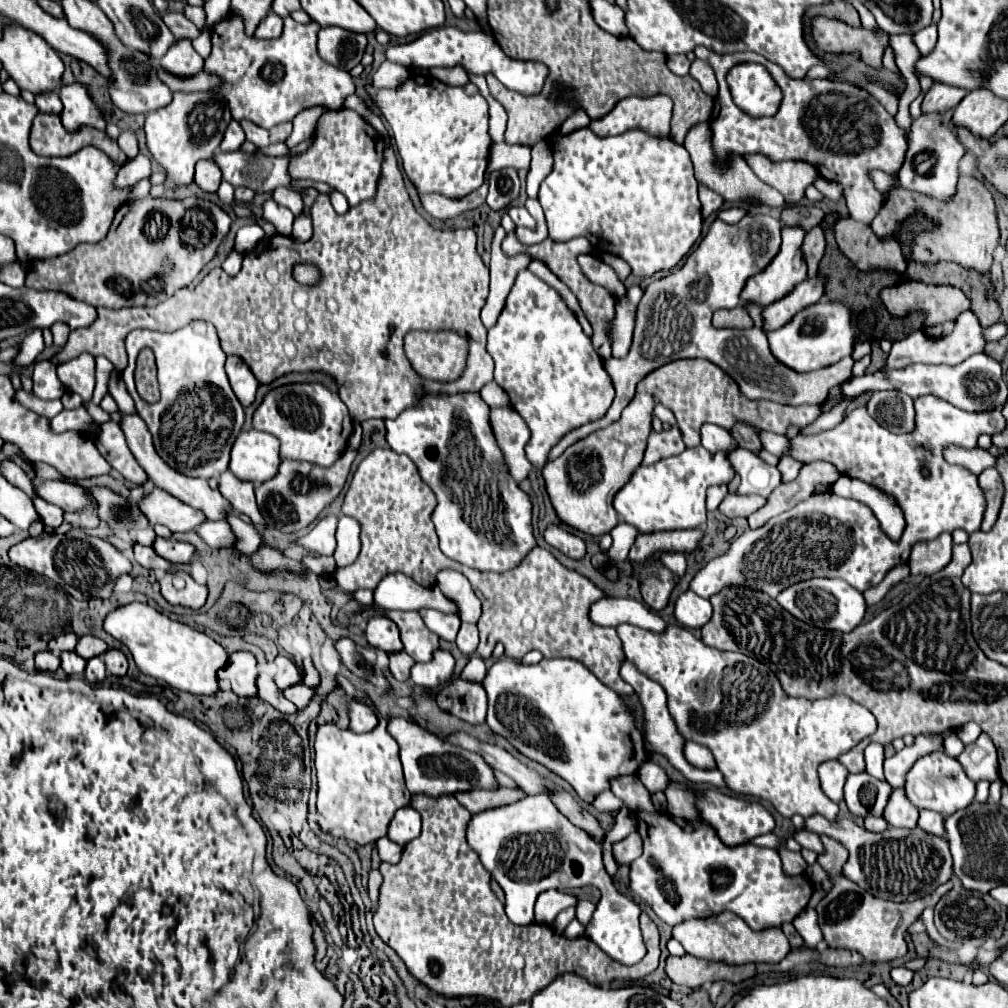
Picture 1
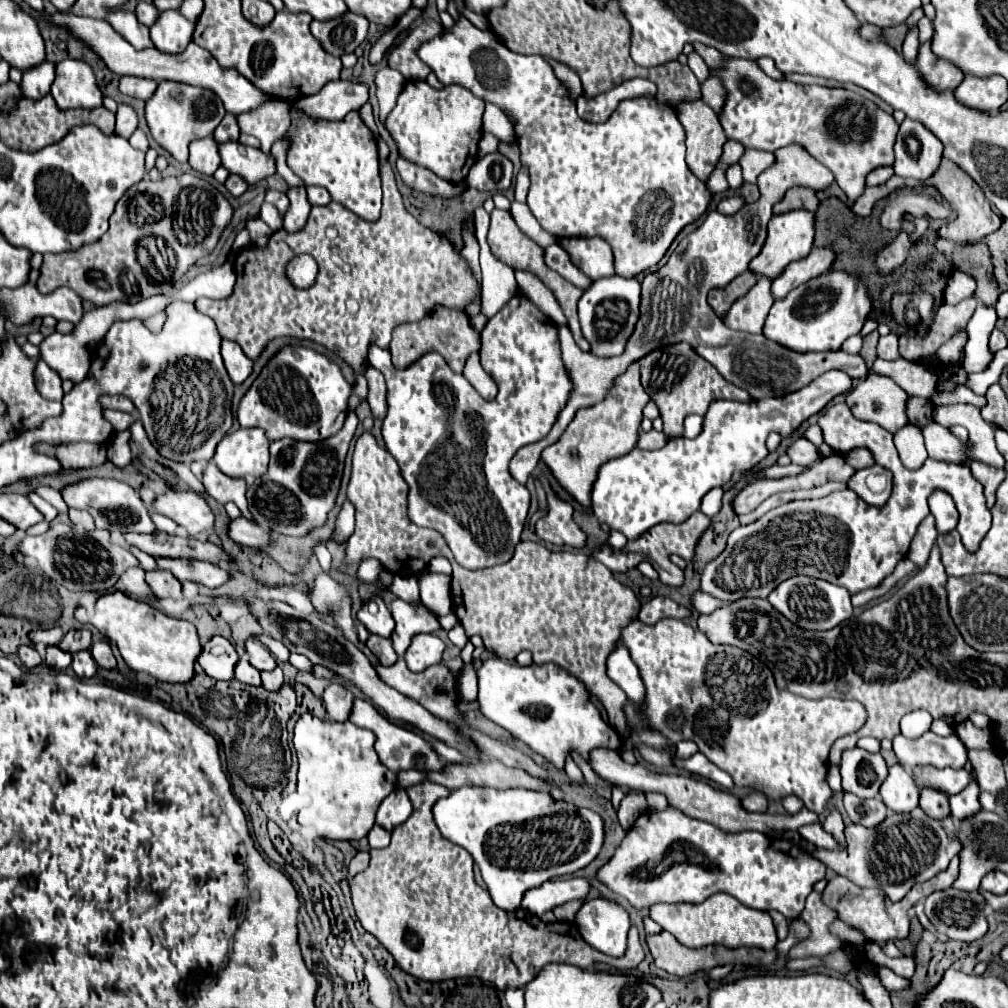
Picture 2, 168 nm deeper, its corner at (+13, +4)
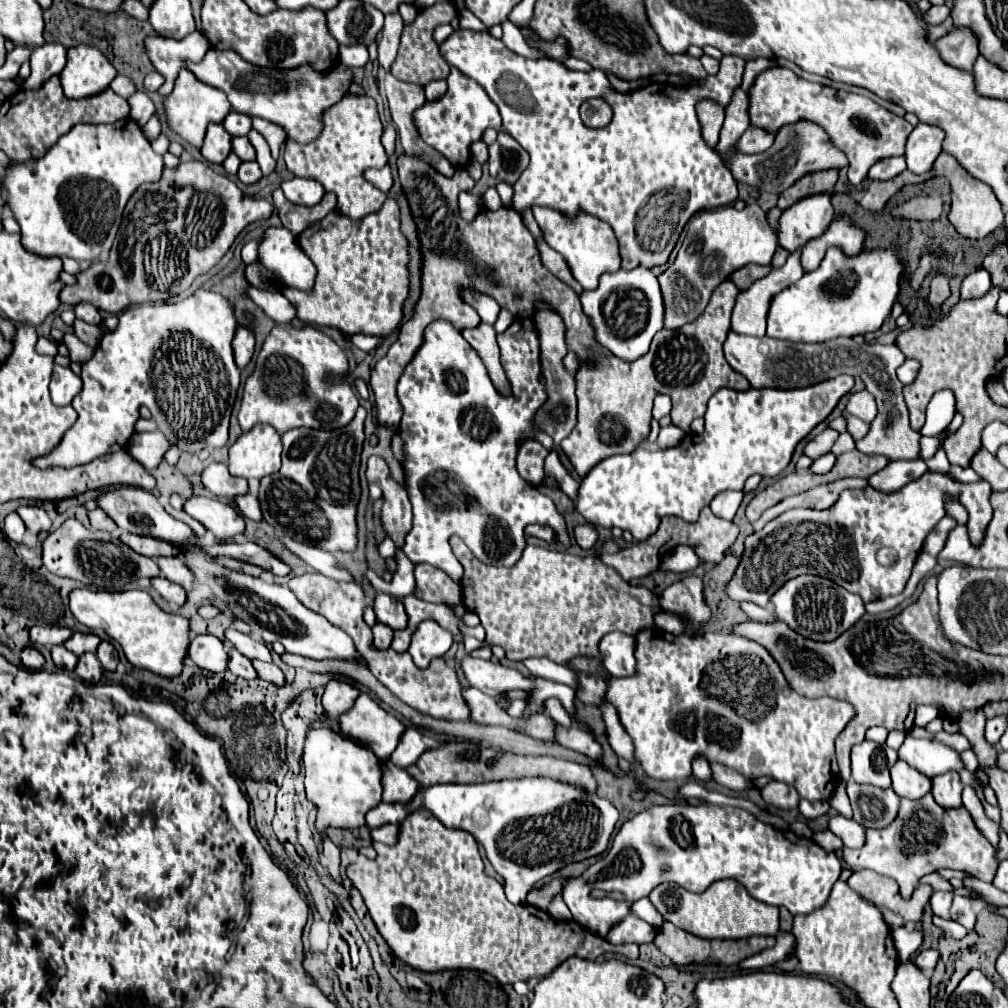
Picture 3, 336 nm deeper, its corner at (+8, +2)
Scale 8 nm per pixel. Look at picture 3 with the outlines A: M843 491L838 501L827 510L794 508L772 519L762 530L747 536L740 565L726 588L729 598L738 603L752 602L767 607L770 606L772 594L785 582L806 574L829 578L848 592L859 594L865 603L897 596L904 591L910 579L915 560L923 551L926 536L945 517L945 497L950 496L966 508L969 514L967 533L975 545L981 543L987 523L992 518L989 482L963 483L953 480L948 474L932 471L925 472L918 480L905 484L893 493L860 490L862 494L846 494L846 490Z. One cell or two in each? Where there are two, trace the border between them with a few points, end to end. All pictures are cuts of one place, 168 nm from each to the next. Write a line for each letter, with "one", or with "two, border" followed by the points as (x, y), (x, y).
A: one

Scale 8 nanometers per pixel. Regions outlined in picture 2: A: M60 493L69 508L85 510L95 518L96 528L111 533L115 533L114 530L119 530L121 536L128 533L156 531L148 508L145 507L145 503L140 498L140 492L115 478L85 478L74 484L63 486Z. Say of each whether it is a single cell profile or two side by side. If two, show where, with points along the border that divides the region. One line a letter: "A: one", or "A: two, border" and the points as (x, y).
A: one

